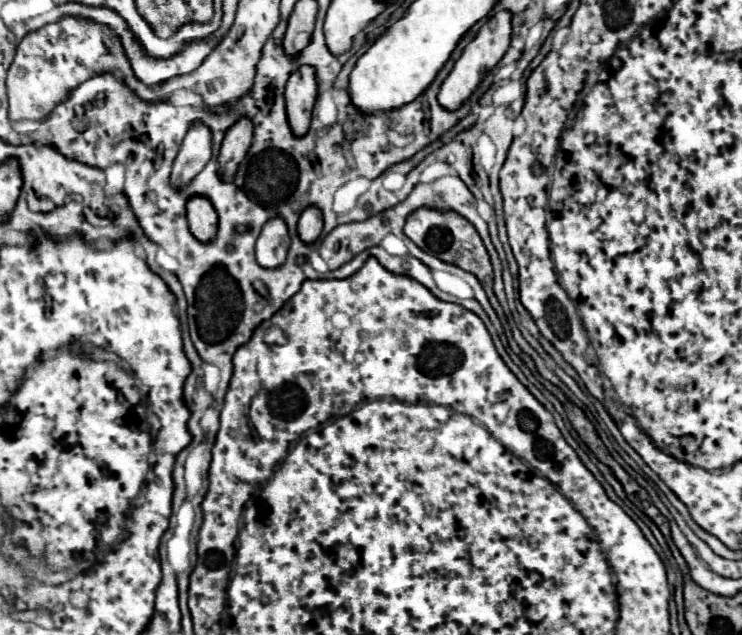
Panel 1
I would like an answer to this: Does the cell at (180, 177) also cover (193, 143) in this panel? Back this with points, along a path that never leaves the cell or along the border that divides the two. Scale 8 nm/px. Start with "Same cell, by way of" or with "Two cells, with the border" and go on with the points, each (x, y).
Same cell, by way of (177, 173)

